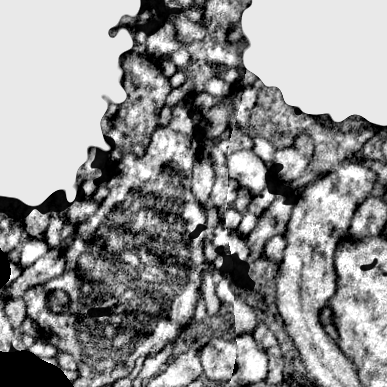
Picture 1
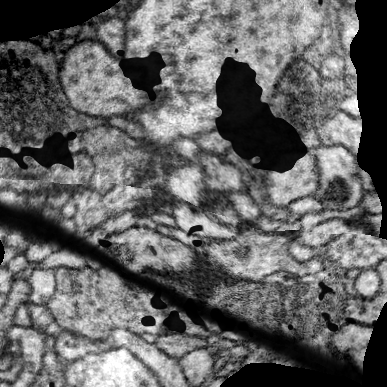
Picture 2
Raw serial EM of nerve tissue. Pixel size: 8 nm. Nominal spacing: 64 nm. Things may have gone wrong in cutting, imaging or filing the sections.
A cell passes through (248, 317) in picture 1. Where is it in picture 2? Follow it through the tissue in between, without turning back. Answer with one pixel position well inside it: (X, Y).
(293, 177)

